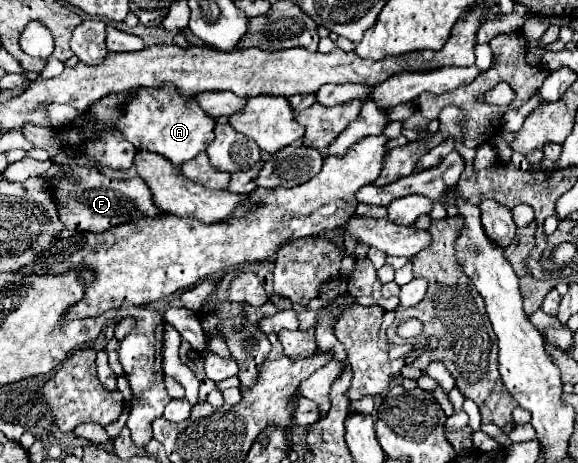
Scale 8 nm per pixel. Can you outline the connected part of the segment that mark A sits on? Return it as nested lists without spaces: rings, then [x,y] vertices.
[[[165,84],[159,88],[139,88],[135,96],[125,100],[121,110],[123,118],[115,122],[113,128],[121,132],[137,150],[167,156],[177,166],[193,160],[211,144],[211,140],[215,140],[213,130],[217,120],[201,110],[195,96],[179,94],[173,84]]]

